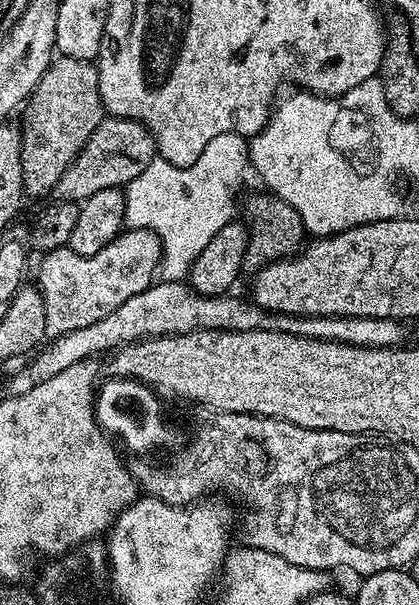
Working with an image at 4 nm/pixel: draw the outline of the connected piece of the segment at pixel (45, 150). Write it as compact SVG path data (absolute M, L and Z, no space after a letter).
M58 55L39 78L35 90L24 105L25 124L21 128L21 165L26 197L45 196L56 189L63 170L83 150L87 138L103 119L99 74L96 63Z

